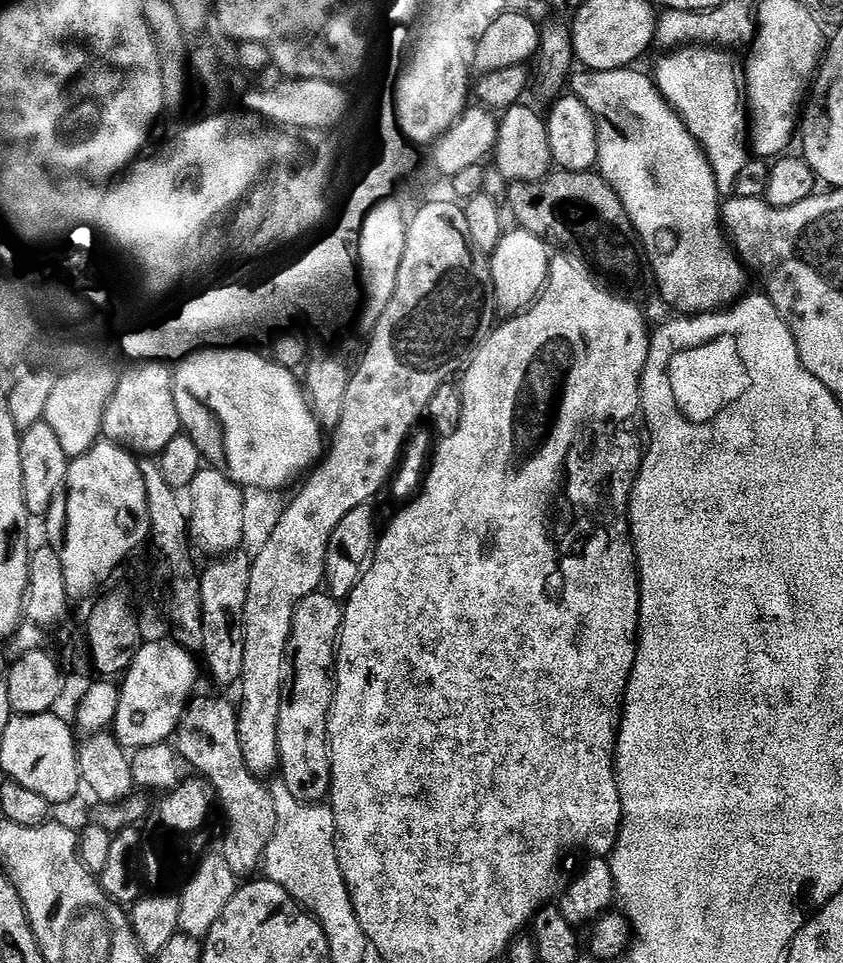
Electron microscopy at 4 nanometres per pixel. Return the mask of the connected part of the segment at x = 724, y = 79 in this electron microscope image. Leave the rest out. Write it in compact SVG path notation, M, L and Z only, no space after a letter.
M680 46L668 52L660 60L660 65L654 71L656 85L672 109L683 120L689 134L700 143L712 164L716 184L722 192L731 191L744 169L749 167L750 157L750 113L746 103L746 68L731 56L731 51L720 46Z

